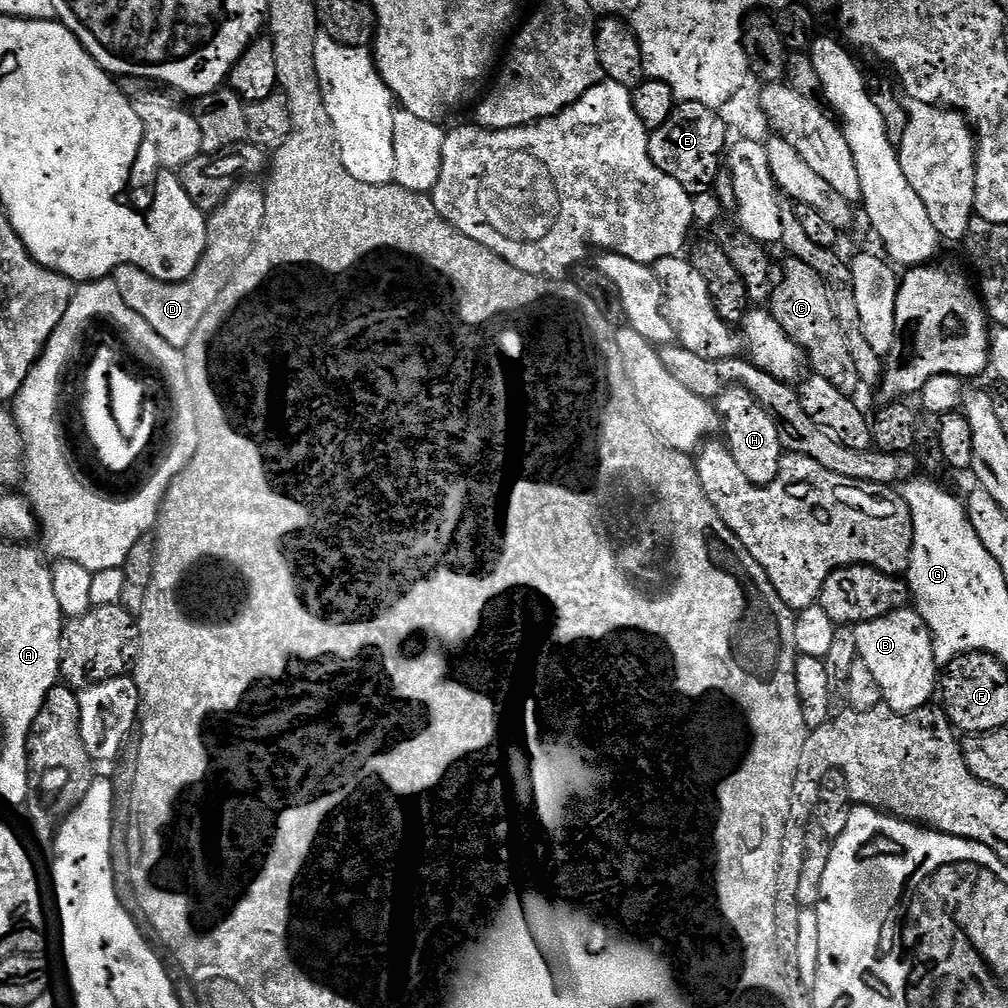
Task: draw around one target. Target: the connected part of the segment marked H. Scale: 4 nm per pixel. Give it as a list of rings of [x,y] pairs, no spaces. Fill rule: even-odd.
[[[739,386],[726,389],[716,397],[714,403],[720,413],[723,433],[728,434],[728,453],[732,455],[734,462],[738,462],[738,470],[742,470],[742,474],[746,474],[746,478],[750,478],[750,482],[755,484],[774,482],[780,473],[780,462],[786,455],[786,449],[780,441],[778,426],[772,413],[762,407],[750,390]]]

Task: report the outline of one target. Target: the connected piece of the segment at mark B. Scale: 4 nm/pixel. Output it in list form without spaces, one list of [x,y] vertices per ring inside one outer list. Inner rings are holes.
[[[905,606],[895,608],[890,614],[886,614],[877,620],[871,620],[865,624],[855,625],[856,641],[858,642],[858,658],[866,662],[870,674],[878,681],[878,686],[884,695],[883,703],[895,712],[913,712],[925,707],[931,696],[938,692],[938,665],[934,654],[934,642],[932,631],[928,629],[928,623],[920,617],[915,607]]]

